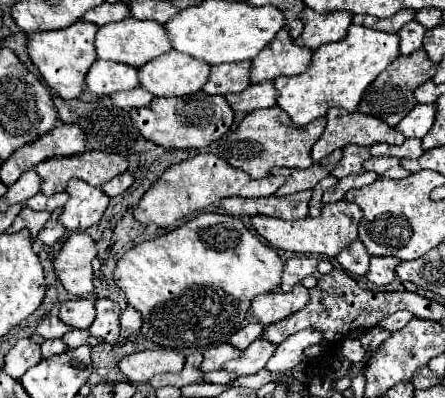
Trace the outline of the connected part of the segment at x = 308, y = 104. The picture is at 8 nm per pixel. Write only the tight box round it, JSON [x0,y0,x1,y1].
[275,25,399,125]

